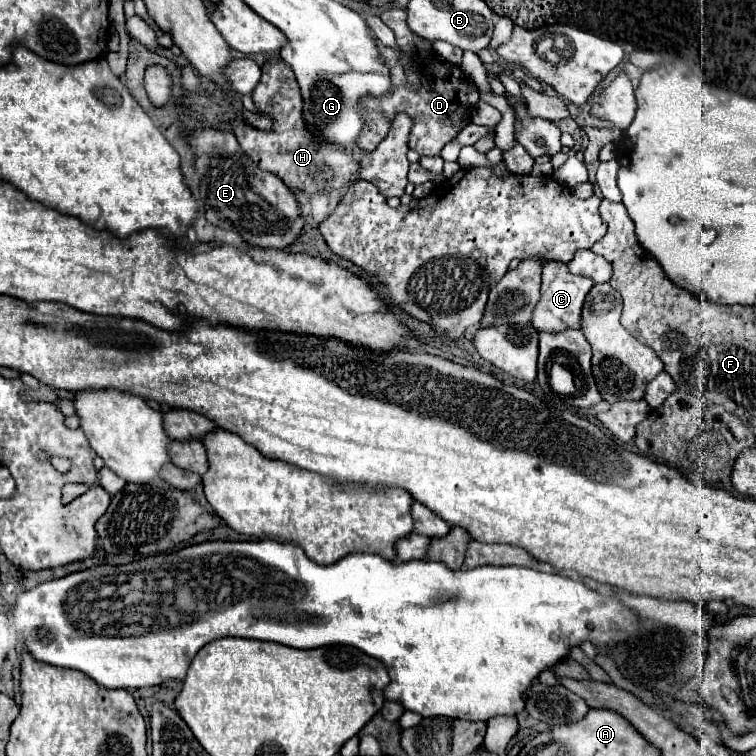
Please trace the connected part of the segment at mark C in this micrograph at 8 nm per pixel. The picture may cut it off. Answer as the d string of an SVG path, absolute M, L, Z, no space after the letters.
M546 261L542 265L542 287L540 287L540 301L532 311L532 327L536 331L546 331L546 333L560 333L566 329L580 329L580 315L582 315L582 305L592 289L594 281L590 277L582 275L572 275L564 263L558 261Z

